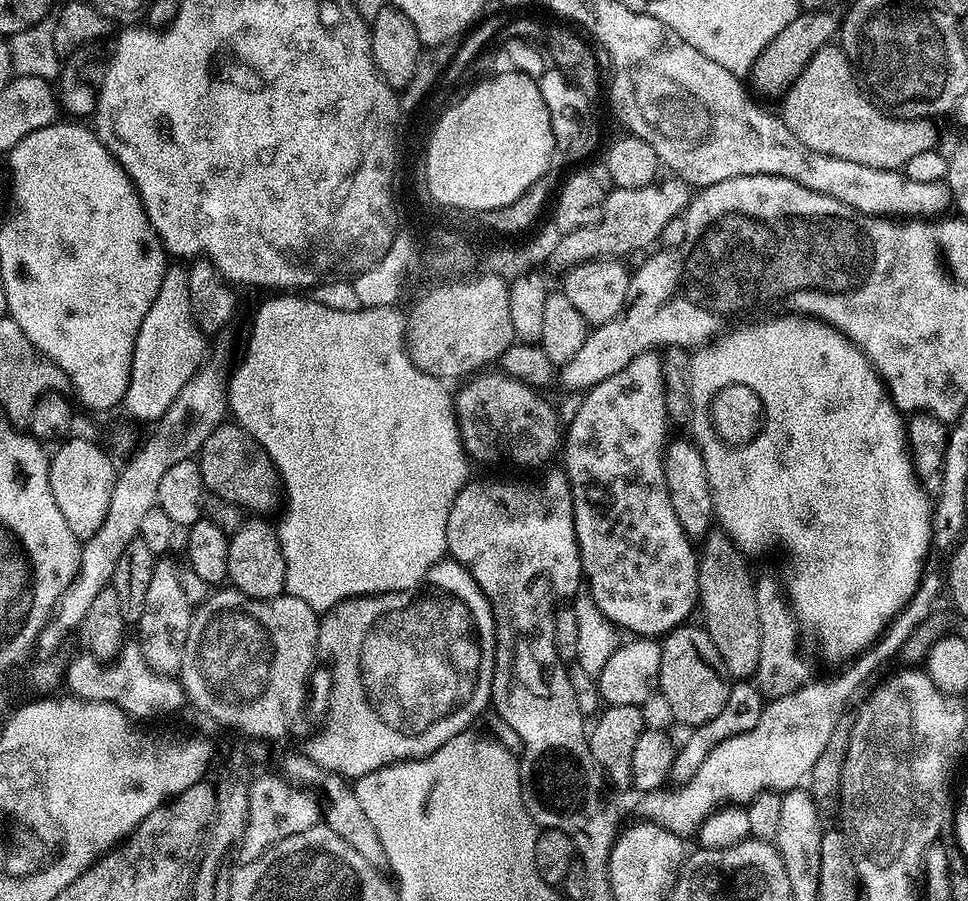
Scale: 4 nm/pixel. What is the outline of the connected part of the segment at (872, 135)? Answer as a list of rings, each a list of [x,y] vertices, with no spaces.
[[[826,46],[814,54],[782,97],[782,119],[794,139],[811,152],[885,170],[903,169],[914,154],[926,154],[926,150],[937,147],[931,119],[906,120],[885,114],[865,95],[858,80],[856,85],[855,79],[854,65],[839,47]]]

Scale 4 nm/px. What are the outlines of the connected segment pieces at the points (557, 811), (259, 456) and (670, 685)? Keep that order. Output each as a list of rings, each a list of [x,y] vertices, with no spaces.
[[[563,471],[548,472],[541,480],[476,480],[469,479],[450,506],[450,518],[446,522],[446,542],[448,543],[447,555],[462,565],[474,578],[474,582],[482,590],[482,594],[492,607],[492,617],[496,623],[496,665],[492,675],[492,699],[491,707],[496,707],[496,712],[509,724],[516,728],[520,740],[524,743],[524,753],[519,753],[518,763],[520,765],[520,793],[522,802],[529,816],[537,825],[544,828],[553,828],[562,834],[566,834],[572,840],[575,855],[584,863],[582,876],[588,880],[592,876],[608,876],[608,856],[612,852],[612,845],[616,843],[618,827],[616,828],[616,812],[608,808],[604,801],[604,788],[602,773],[595,760],[592,759],[592,752],[588,749],[588,738],[586,735],[586,724],[584,728],[584,716],[580,713],[580,700],[576,697],[576,688],[568,677],[569,670],[566,664],[559,660],[555,650],[555,642],[558,639],[556,633],[556,616],[552,611],[556,608],[556,600],[563,596],[571,597],[581,587],[582,569],[580,566],[580,547],[576,541],[576,527],[574,526],[574,506],[572,505],[572,487],[568,484],[567,475]]]
[[[219,424],[200,447],[198,463],[204,487],[211,495],[224,496],[231,504],[252,514],[268,514],[264,512],[272,512],[276,507],[281,507],[282,481],[276,463],[268,457],[262,445],[239,424]]]
[[[688,627],[674,628],[663,637],[658,692],[666,698],[666,702],[670,702],[672,719],[677,725],[695,726],[705,724],[718,714],[718,710],[722,710],[722,706],[726,706],[730,680],[718,649],[704,628]]]

